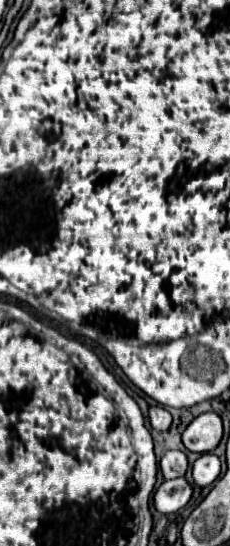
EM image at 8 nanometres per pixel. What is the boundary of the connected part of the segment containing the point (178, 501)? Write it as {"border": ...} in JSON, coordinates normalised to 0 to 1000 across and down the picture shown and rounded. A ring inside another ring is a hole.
{"border":[[[800,874],[739,877],[713,881],[670,903],[670,929],[696,940],[765,940],[826,918],[826,910],[835,910],[835,892]]]}

